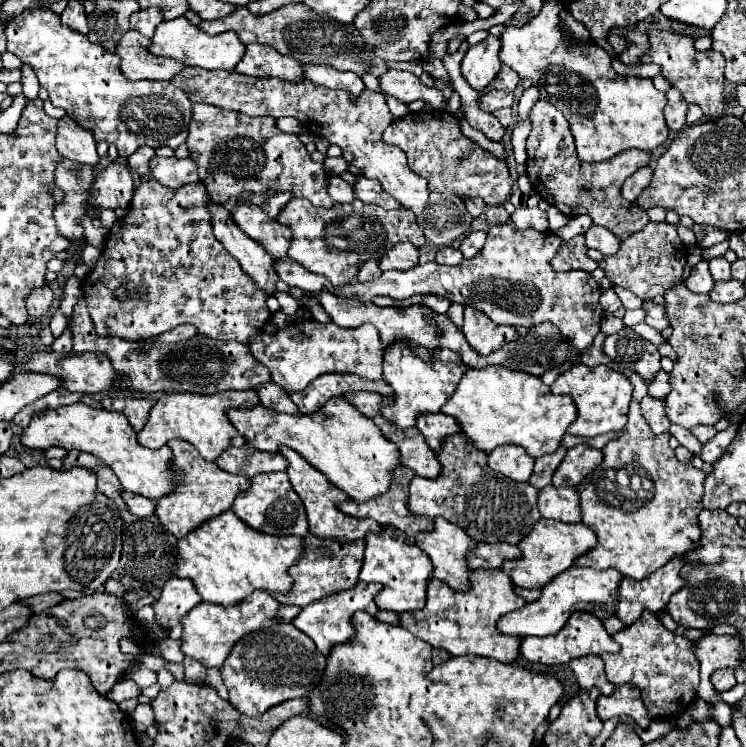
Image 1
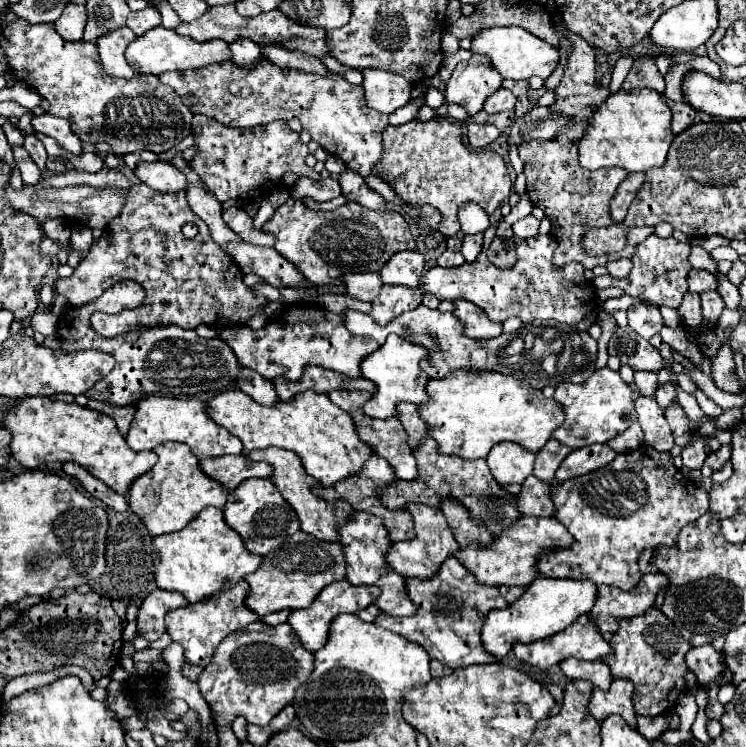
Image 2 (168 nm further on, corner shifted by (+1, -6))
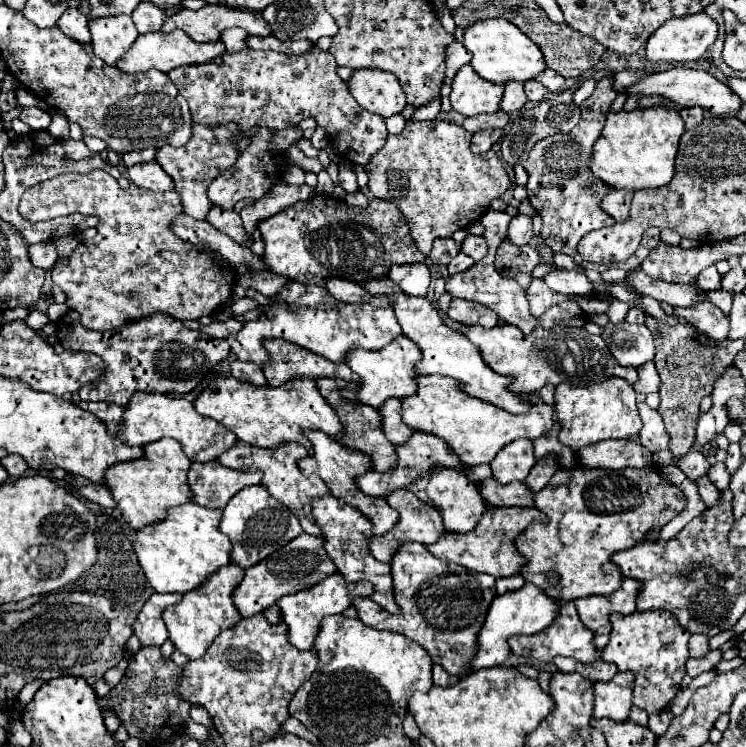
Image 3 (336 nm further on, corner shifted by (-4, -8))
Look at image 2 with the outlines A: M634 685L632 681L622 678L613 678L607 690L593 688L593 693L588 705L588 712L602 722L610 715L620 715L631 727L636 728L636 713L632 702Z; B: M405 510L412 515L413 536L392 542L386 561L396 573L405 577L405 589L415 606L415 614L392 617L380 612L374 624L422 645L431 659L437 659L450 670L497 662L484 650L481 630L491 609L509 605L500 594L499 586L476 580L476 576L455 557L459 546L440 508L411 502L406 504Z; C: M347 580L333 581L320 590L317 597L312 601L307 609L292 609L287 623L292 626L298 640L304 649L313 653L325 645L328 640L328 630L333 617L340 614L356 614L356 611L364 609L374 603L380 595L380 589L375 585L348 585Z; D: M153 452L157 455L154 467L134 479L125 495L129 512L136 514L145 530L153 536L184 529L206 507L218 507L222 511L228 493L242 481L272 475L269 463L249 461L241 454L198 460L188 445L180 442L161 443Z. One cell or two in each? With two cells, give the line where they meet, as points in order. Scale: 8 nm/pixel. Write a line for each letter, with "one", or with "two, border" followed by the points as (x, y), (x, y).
A: one
B: two, border (453, 555), (448, 556), (430, 577), (408, 576), (405, 578)
C: one
D: two, border (199, 460), (197, 462), (199, 468), (229, 491)

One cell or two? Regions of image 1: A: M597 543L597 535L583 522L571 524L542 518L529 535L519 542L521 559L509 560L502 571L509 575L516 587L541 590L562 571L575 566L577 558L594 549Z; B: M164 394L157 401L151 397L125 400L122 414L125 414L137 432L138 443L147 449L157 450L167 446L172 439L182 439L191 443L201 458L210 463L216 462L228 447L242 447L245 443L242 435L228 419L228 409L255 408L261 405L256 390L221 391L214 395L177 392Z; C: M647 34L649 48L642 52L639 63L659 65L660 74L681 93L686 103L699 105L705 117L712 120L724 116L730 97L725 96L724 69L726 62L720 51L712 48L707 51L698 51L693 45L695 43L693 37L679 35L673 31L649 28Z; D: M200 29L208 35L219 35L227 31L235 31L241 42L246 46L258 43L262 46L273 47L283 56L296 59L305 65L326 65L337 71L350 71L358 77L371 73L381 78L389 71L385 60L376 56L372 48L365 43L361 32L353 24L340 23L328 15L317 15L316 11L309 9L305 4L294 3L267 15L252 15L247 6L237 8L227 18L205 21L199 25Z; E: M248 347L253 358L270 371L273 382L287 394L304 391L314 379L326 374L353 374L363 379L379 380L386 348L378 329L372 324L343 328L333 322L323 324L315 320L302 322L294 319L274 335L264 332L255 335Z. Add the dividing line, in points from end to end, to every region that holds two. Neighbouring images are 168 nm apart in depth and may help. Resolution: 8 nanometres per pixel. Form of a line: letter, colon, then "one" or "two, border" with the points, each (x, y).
A: one
B: two, border (156, 401), (148, 413), (146, 423), (137, 432)
C: one
D: one
E: one

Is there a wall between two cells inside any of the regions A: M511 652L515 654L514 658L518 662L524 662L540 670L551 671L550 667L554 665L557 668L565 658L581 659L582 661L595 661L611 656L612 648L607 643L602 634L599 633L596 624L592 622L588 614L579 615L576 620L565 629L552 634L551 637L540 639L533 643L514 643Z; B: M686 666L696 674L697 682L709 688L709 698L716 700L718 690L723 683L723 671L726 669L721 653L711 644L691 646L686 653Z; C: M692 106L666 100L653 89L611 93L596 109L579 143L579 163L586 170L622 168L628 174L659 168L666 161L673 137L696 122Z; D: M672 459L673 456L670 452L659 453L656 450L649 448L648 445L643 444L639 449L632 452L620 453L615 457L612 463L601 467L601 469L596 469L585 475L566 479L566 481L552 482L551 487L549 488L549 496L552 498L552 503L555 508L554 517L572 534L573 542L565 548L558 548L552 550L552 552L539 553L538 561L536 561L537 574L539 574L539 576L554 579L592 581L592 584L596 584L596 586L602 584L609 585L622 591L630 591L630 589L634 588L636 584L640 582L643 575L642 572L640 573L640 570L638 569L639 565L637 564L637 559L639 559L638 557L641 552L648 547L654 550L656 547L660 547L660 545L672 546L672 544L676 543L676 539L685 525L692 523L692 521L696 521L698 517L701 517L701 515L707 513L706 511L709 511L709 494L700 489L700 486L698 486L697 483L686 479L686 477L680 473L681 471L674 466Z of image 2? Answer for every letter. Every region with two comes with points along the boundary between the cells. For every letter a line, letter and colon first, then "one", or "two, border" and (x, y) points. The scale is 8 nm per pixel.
A: one
B: one
C: two, border (667, 100), (666, 103), (671, 117), (670, 127), (674, 136)
D: one

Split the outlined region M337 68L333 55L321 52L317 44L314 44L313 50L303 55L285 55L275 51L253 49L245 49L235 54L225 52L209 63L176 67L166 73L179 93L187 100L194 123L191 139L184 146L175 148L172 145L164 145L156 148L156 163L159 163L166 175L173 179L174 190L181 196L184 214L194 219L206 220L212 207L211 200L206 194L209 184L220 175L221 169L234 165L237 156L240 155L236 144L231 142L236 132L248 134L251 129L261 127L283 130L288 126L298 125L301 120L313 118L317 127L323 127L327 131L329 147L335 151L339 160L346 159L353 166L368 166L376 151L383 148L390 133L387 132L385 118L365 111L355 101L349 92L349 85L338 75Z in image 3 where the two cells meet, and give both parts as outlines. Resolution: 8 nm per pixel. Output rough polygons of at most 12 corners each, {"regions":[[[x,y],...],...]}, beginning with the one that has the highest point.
{"regions":[[[317,44],[245,49],[166,73],[194,124],[313,118],[338,159],[385,145]],[[193,124],[182,147],[156,148],[184,214],[206,220],[206,191],[236,162],[237,124]]]}

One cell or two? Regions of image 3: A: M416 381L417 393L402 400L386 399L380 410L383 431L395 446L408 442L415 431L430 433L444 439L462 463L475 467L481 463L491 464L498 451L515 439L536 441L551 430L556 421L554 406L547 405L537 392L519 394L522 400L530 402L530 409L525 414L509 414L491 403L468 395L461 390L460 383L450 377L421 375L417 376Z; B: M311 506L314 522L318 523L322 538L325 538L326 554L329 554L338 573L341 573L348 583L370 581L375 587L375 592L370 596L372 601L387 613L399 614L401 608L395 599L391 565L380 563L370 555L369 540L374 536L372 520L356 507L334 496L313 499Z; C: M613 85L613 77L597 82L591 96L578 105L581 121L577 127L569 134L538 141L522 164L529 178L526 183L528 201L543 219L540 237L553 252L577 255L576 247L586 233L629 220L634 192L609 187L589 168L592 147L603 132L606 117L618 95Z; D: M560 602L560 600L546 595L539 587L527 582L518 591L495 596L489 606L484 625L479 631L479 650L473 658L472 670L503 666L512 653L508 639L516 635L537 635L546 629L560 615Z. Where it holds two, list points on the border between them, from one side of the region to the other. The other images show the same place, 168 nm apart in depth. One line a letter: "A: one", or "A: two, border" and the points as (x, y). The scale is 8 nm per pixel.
A: two, border (401, 400), (401, 418), (416, 430)
B: one
C: two, border (612, 188), (600, 201), (600, 206), (614, 221)
D: one

